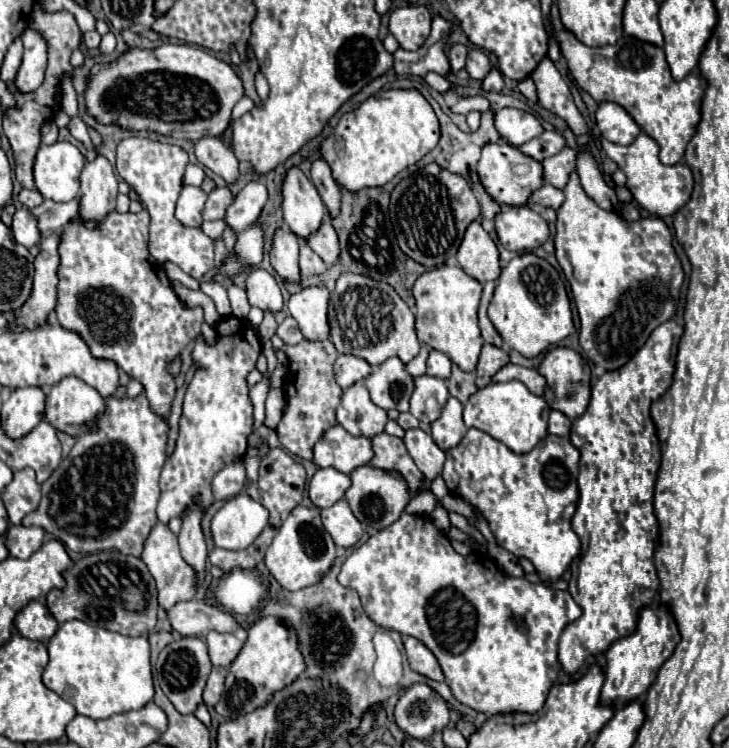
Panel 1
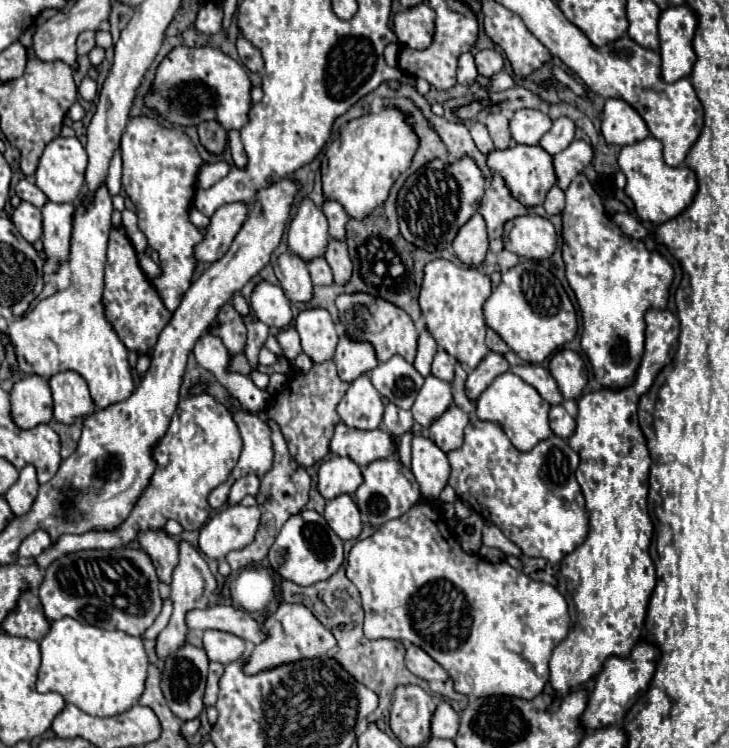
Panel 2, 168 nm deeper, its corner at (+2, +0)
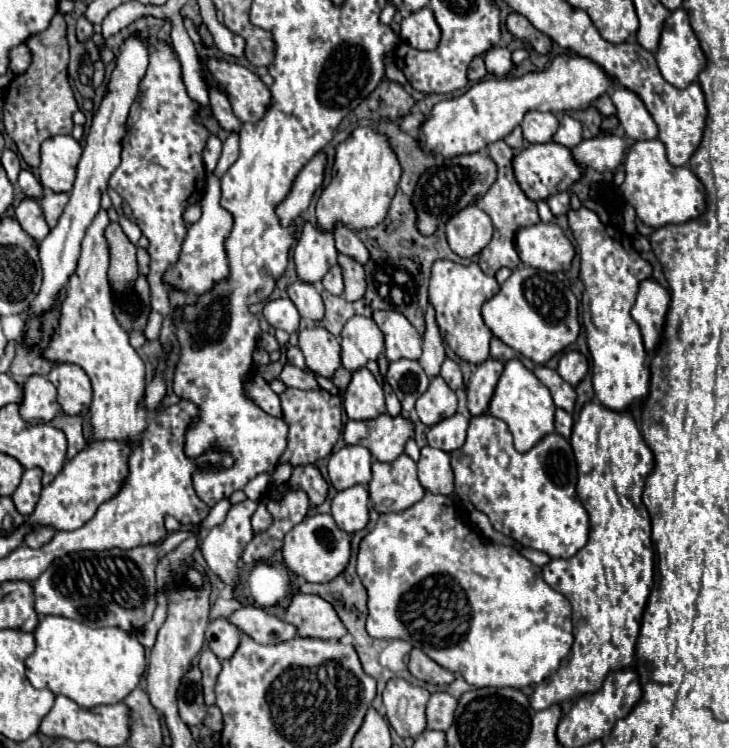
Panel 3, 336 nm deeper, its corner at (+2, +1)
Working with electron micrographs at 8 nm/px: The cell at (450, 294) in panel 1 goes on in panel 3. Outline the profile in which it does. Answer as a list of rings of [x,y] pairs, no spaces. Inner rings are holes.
[[[435,261],[429,279],[429,303],[435,309],[435,319],[445,343],[455,351],[457,357],[469,361],[473,365],[483,363],[489,357],[489,339],[491,331],[487,329],[481,317],[481,305],[485,299],[495,295],[499,283],[495,277],[485,275],[477,263],[469,267],[453,263],[453,261]]]

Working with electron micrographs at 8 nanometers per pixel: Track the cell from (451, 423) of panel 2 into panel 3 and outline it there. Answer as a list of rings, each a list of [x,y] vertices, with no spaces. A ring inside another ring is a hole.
[[[455,413],[453,417],[447,417],[447,419],[439,421],[439,423],[435,423],[429,429],[429,435],[437,441],[437,447],[441,451],[451,453],[451,451],[459,449],[465,443],[467,423],[469,423],[467,417],[463,417],[461,413]]]

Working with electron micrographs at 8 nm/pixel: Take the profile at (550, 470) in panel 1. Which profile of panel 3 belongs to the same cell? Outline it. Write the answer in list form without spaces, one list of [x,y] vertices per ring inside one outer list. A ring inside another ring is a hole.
[[[483,413],[469,419],[467,441],[461,449],[451,453],[451,469],[455,475],[455,493],[461,499],[471,501],[475,509],[485,513],[495,531],[519,541],[525,547],[543,551],[551,559],[573,557],[587,543],[589,515],[575,493],[577,465],[573,449],[571,443],[559,433],[545,435],[545,439],[541,439],[533,449],[529,449],[527,453],[519,453],[513,447],[513,437],[507,425],[501,419]]]

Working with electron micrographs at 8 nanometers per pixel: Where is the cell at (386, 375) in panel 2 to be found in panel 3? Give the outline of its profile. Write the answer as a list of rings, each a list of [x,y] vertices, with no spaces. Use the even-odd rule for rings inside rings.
[[[411,359],[391,361],[387,367],[387,383],[399,397],[403,411],[413,411],[417,397],[421,397],[429,387],[429,379],[419,361]]]

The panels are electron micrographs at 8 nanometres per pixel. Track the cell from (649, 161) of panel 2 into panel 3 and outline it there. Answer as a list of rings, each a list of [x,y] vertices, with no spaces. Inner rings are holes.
[[[659,139],[635,141],[625,155],[625,181],[621,193],[635,207],[637,217],[649,227],[685,223],[705,211],[705,187],[689,167],[673,167],[665,157],[665,145]]]

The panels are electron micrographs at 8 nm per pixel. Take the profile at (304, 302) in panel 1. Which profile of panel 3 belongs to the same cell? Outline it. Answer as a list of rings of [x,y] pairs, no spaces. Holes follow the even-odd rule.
[[[307,327],[299,331],[299,349],[305,355],[307,367],[315,375],[331,377],[333,371],[341,365],[339,339],[329,333],[325,327]]]

